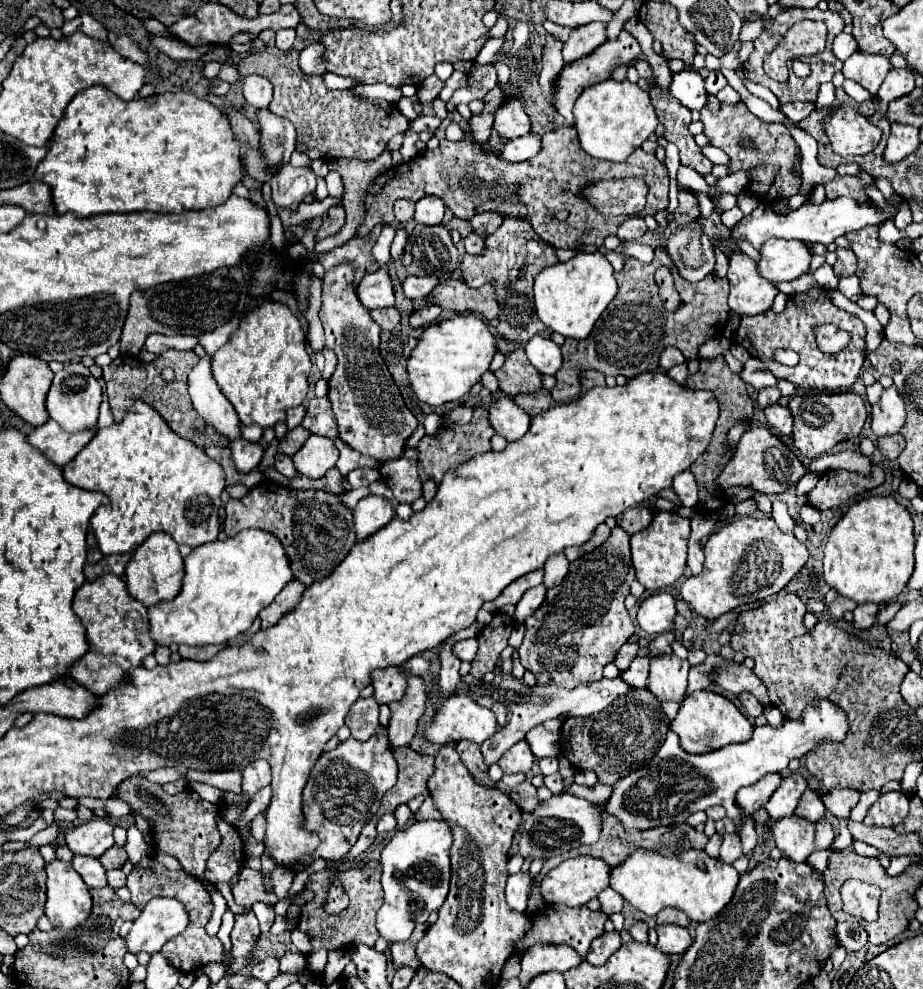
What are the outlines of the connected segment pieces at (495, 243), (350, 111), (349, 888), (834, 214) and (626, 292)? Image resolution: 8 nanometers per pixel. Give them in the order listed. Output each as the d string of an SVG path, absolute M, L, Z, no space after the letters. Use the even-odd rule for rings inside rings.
M508 216L494 234L484 238L484 242L486 242L486 246L484 246L482 254L466 254L460 268L464 274L464 282L470 288L480 288L482 284L486 284L490 280L498 282L496 294L498 294L498 300L502 302L500 326L496 326L498 334L512 342L520 342L520 344L526 344L534 336L550 338L552 330L540 322L540 318L536 316L536 310L532 306L534 304L532 302L532 282L538 272L560 262L556 256L556 248L550 246L548 242L544 242L542 238L538 238L538 234L532 230L530 220L516 218L516 216ZM522 266L528 266L528 274L524 278L518 278Z
M250 52L238 62L240 74L260 74L266 76L274 86L274 98L270 102L270 112L282 118L288 118L298 132L296 138L296 150L320 160L336 160L336 158L356 158L356 160L374 160L378 158L390 138L396 134L402 134L408 130L408 118L398 110L398 114L392 112L392 108L380 100L362 100L352 96L350 90L328 90L322 82L322 76L308 76L298 66L298 52L284 52L284 54L270 54L270 52Z
M372 860L364 866L352 866L352 868L340 870L340 872L338 870L336 872L332 872L332 870L314 872L306 882L306 888L312 890L316 896L312 902L302 906L300 918L298 918L298 928L310 938L314 950L324 948L326 952L336 952L336 950L348 952L358 944L366 944L370 948L374 946L374 942L378 940L376 926L374 926L376 924L376 912L384 902L382 884L380 884L380 862ZM332 876L336 876L340 880L340 884L344 886L344 892L350 898L348 908L342 910L340 914L326 914L326 910L324 910L326 896L328 896L328 890L332 886Z
M894 196L890 202L888 210L882 210L880 206L866 202L866 204L858 204L850 198L836 198L836 200L824 200L822 204L802 204L798 210L790 212L790 216L782 216L776 214L770 206L766 204L758 204L758 208L750 214L744 216L740 220L740 224L736 224L730 234L728 234L728 250L726 254L736 254L740 252L738 248L738 240L748 240L756 250L760 250L764 246L766 240L770 238L784 238L784 240L802 240L802 242L820 242L824 246L828 246L830 242L834 242L838 236L844 236L846 232L852 230L860 230L864 226L870 224L882 224L884 220L892 218L894 212L898 210L898 204L902 202L900 196Z
M664 246L656 248L656 256L650 264L644 264L636 258L630 258L622 272L616 274L618 294L606 308L606 314L596 322L594 332L586 340L566 338L562 346L564 366L556 374L558 384L552 390L556 402L568 402L580 396L580 372L598 370L604 376L626 376L634 378L644 372L654 370L654 360L666 346L680 348L686 360L698 358L700 346L712 336L720 334L728 322L728 280L720 278L716 272L710 272L700 282L682 280L678 274L676 286L682 298L682 306L676 312L668 312L658 296L658 286L654 282L654 272L658 266L670 266L672 258Z

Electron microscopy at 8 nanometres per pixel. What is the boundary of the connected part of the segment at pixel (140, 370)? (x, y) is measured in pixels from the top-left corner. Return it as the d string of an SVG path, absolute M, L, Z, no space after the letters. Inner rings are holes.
M168 350L162 356L154 358L148 364L134 364L134 360L130 356L120 354L116 360L112 360L110 366L104 368L104 380L106 380L106 394L108 394L108 402L114 414L114 422L122 420L126 416L126 412L130 410L130 406L134 404L134 400L144 400L146 404L150 404L154 410L158 410L162 414L162 418L168 422L168 426L182 438L192 440L196 446L200 448L208 448L208 446L228 446L226 438L220 438L220 434L206 424L198 412L194 410L192 402L190 402L190 394L188 394L188 374L190 370L200 362L200 358L190 350L190 352L178 352L178 350ZM164 368L172 368L176 372L172 382L166 382L162 378L162 370Z

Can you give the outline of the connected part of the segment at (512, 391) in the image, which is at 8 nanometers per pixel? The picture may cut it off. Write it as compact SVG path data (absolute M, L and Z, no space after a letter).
M518 348L514 352L510 352L506 356L506 362L500 370L494 372L498 382L500 382L500 390L508 396L518 396L518 394L528 394L528 392L536 392L542 390L542 374L530 364L530 360L526 358L524 350Z

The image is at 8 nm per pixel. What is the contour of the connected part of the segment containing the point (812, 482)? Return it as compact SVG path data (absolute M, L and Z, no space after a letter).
M808 472L804 478L800 478L800 482L796 484L796 496L806 496L818 482L818 474L816 472Z

